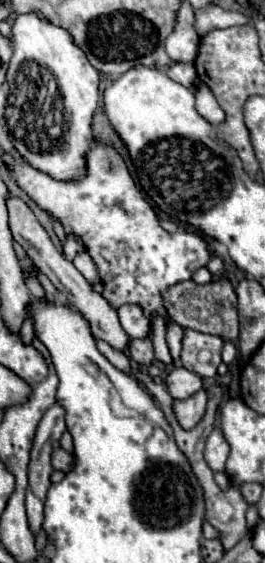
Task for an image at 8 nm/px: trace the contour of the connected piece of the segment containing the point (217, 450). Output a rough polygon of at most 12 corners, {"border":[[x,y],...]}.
{"border":[[218,426],[206,440],[204,456],[214,472],[226,470],[230,444]]}

